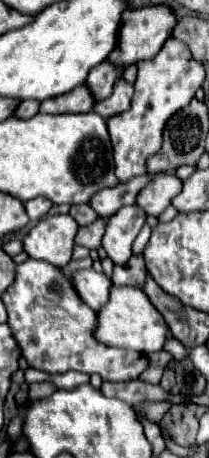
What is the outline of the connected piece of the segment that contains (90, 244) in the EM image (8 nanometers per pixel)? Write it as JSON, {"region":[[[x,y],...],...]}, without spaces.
{"region":[[[98,218],[96,222],[78,228],[78,234],[76,234],[76,238],[74,238],[74,244],[84,246],[84,248],[88,248],[88,250],[100,248],[100,238],[102,238],[102,236],[104,236],[104,220]]]}

